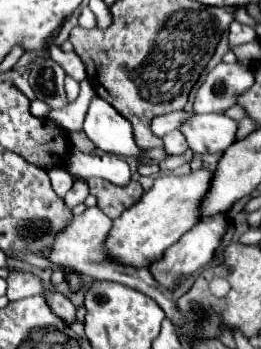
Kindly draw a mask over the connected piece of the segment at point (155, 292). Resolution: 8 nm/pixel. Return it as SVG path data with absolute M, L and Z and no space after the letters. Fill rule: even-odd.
M98 207L86 209L82 215L76 215L64 231L58 233L56 243L54 243L52 253L48 255L48 259L52 259L54 263L60 263L60 265L70 265L78 273L84 273L90 279L116 281L116 283L122 283L122 285L128 285L132 289L138 289L138 291L146 293L148 297L156 299L156 303L166 311L166 317L172 319L178 325L180 323L180 313L178 313L178 309L176 309L176 305L172 301L172 291L170 289L158 285L148 269L132 269L132 267L124 267L124 265L108 261L108 257L106 257L102 247L104 247L104 239L108 235L110 227L112 227L112 219L106 213L100 213Z

